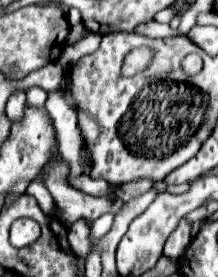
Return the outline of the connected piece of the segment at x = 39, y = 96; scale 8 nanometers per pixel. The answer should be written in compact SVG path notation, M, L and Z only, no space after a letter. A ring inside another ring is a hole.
M32 86L32 88L26 90L26 94L28 94L28 104L30 106L44 106L44 102L46 102L46 90L42 90L38 86Z

